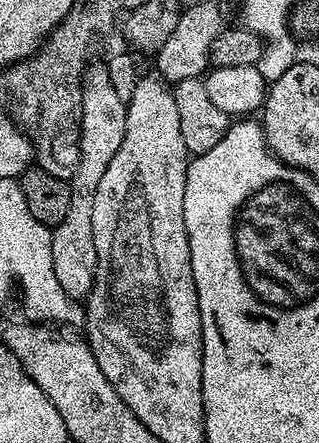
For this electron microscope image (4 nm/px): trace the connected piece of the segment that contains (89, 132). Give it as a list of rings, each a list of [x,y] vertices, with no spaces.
[[[91,65],[86,71],[86,77],[82,83],[82,127],[80,128],[80,164],[76,168],[74,177],[69,179],[70,199],[68,200],[68,216],[60,220],[60,224],[53,227],[52,233],[52,264],[56,268],[56,280],[60,280],[60,288],[68,292],[76,300],[84,300],[90,295],[90,289],[96,276],[98,267],[98,253],[96,252],[96,240],[92,236],[92,200],[96,200],[96,187],[100,185],[100,179],[108,169],[112,156],[120,149],[120,140],[124,140],[124,128],[126,127],[126,103],[116,96],[116,88],[110,83],[110,72],[105,65]]]

